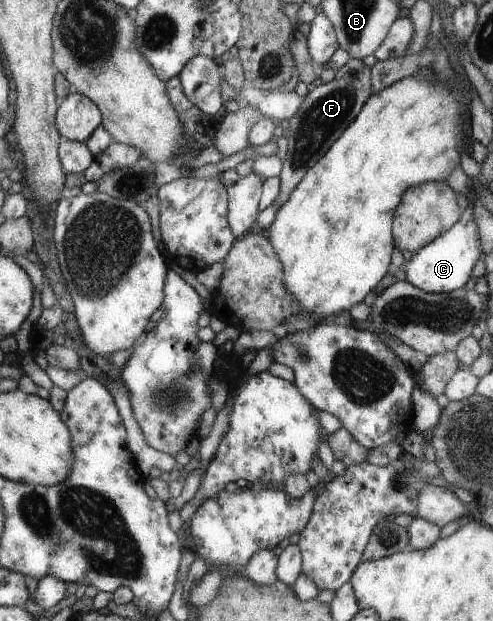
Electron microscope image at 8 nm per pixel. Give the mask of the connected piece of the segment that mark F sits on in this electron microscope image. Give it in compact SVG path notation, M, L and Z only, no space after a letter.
M349 58L347 63L334 71L331 81L314 87L306 94L306 101L292 117L291 126L285 132L287 145L285 159L281 163L278 175L280 183L278 195L269 206L258 213L259 229L265 229L273 221L277 209L285 203L307 169L327 151L331 143L349 125L370 94L370 68L357 58Z

